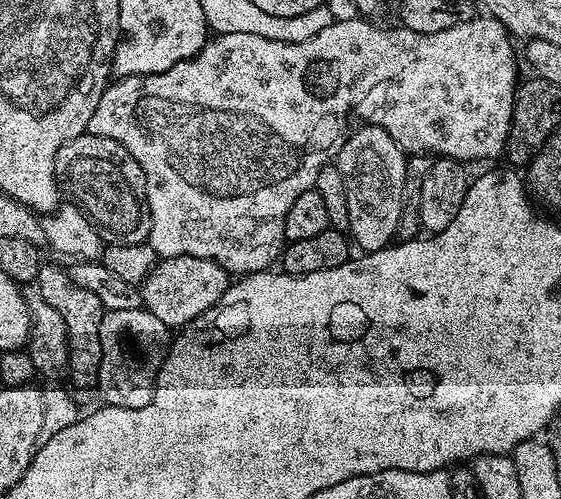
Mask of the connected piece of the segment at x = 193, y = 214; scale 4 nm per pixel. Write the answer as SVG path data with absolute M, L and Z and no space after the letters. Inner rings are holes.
M363 17L334 21L328 28L318 32L300 43L269 40L254 33L225 33L208 38L192 59L173 65L165 73L156 75L131 75L128 79L112 82L103 92L101 101L91 118L90 134L104 135L129 149L129 153L141 165L147 182L145 211L149 216L146 242L151 244L156 256L164 259L175 259L178 255L201 257L221 265L228 273L236 276L253 275L257 271L266 271L271 262L280 258L285 246L283 236L283 219L289 213L297 197L306 190L314 188L317 173L328 166L338 156L349 134L347 118L354 111L359 111L362 122L367 125L378 125L397 141L397 145L408 156L430 155L446 157L456 161L467 159L495 159L507 149L507 138L511 128L511 118L515 108L517 80L519 71L515 68L515 47L510 43L509 32L501 21L490 17L460 21L453 29L443 29L441 33L426 35L410 31L408 27L396 26L396 31L382 31L374 27L374 22Z

